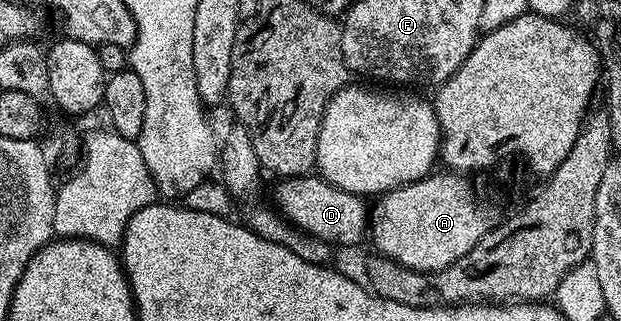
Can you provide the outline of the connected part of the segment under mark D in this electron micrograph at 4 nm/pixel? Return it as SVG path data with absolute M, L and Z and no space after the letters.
M306 174L304 176L290 176L282 179L277 188L276 211L280 212L294 228L306 232L314 240L321 240L324 244L336 246L336 244L357 244L361 239L366 239L369 227L370 209L365 208L366 202L360 195L348 193L347 190L339 189L317 174Z

